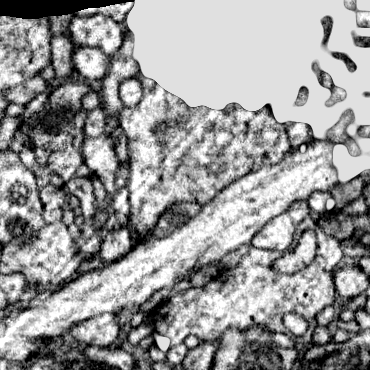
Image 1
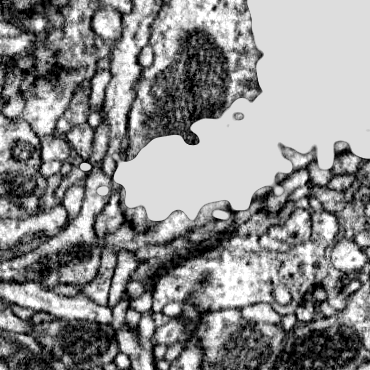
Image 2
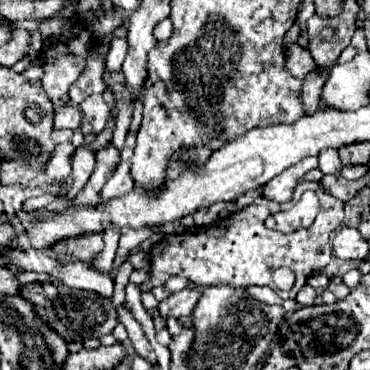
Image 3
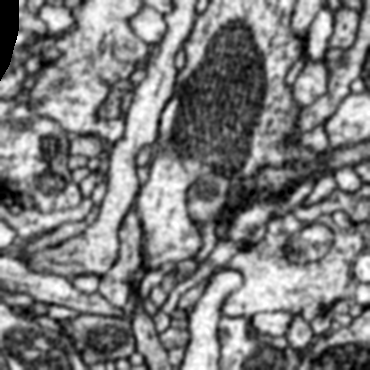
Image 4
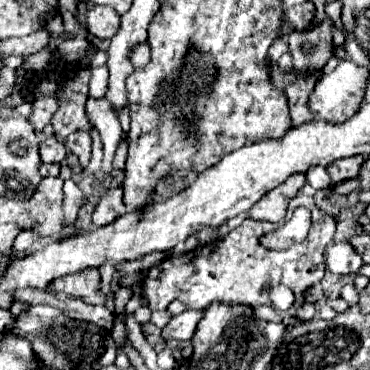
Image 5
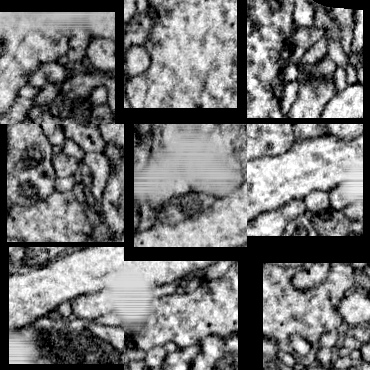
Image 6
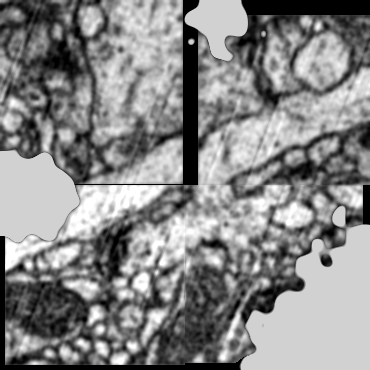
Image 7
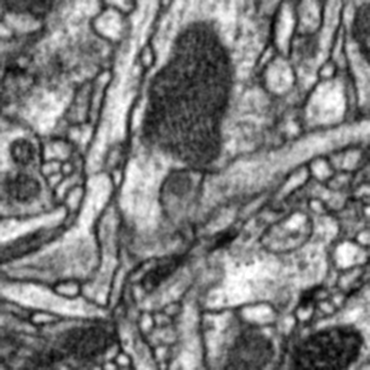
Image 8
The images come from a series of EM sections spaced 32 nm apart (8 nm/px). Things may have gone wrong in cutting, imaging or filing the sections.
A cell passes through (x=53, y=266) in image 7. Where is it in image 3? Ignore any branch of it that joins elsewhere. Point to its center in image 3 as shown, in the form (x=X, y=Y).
(x=84, y=249)

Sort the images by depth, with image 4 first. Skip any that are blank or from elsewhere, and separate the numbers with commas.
4, 8, 2, 3, 5, 1, 6, 7

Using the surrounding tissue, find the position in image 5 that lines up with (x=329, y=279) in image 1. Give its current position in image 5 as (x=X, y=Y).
(x=319, y=257)

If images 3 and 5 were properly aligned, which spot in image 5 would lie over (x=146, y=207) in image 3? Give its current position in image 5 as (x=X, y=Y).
(x=139, y=234)

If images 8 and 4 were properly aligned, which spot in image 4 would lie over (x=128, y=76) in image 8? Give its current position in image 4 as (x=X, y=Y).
(x=160, y=77)

